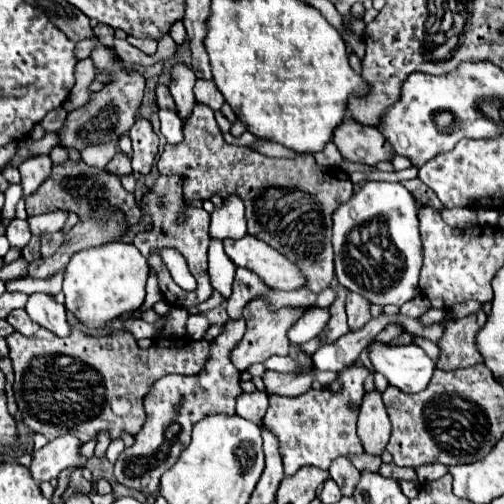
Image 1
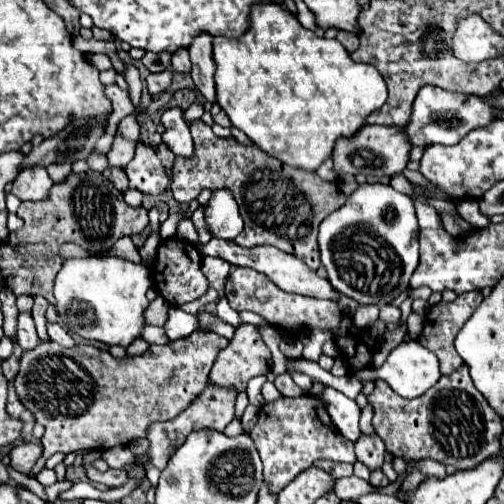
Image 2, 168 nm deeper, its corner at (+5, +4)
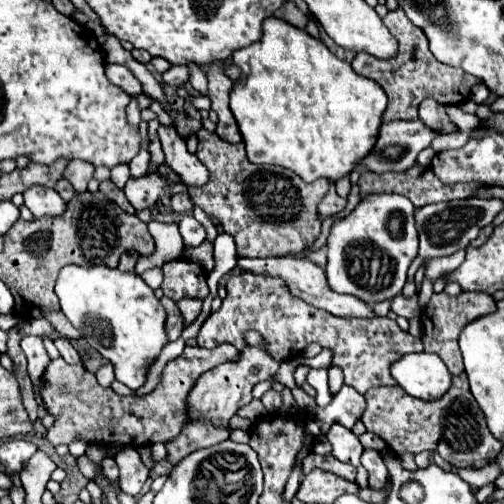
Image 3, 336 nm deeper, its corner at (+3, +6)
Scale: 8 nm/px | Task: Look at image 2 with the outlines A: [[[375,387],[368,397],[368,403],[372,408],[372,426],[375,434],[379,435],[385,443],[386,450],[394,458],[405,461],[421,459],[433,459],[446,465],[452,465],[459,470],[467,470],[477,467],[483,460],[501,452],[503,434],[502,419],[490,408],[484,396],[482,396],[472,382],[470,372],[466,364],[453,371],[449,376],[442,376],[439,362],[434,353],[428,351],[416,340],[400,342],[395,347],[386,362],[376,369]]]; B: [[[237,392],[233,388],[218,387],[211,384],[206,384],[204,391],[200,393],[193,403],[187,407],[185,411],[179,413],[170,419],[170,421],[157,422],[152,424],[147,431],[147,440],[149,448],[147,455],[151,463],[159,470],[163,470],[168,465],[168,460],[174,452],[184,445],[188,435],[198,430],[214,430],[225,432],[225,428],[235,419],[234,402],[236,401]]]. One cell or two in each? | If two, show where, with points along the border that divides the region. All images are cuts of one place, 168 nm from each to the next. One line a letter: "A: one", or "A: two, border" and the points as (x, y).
A: two, border (443, 376), (422, 394), (413, 398), (401, 396), (381, 378), (379, 379)
B: one

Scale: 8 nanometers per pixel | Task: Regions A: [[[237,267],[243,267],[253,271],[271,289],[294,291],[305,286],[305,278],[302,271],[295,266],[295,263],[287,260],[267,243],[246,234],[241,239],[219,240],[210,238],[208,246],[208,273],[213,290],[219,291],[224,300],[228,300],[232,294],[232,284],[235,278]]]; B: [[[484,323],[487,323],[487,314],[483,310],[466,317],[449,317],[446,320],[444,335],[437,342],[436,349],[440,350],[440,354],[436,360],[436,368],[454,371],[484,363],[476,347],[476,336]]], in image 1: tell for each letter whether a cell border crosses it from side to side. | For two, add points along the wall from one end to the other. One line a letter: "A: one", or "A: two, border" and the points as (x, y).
A: two, border (223, 240), (224, 253), (236, 267)
B: one

